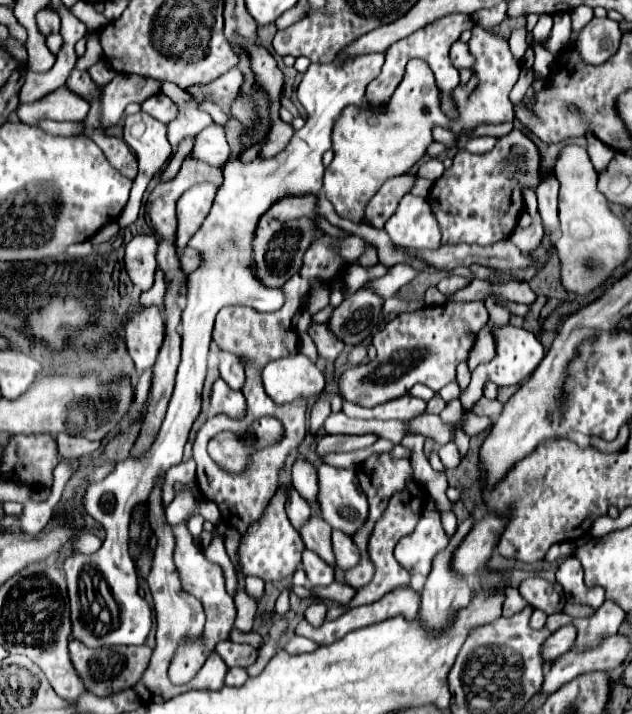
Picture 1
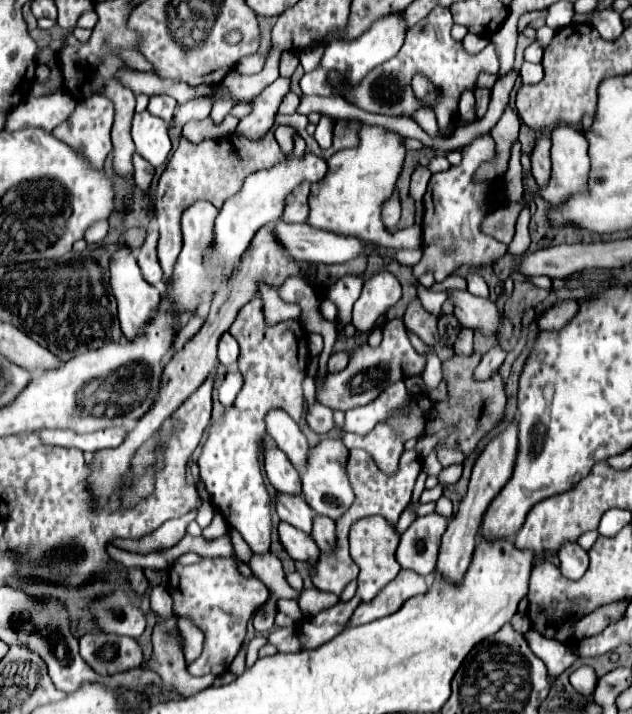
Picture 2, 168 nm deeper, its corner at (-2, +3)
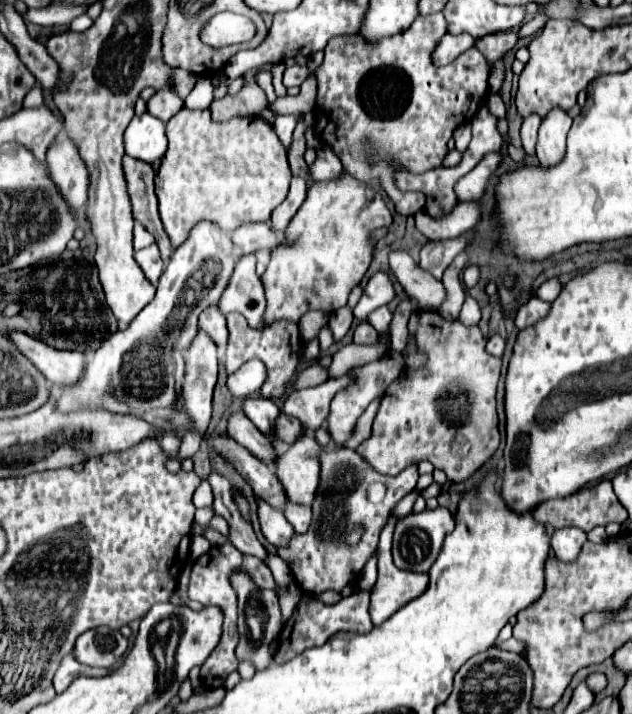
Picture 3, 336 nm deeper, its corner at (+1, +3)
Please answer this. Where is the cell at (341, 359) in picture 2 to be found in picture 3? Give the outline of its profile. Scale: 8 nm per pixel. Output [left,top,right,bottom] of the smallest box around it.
[292,362,328,390]

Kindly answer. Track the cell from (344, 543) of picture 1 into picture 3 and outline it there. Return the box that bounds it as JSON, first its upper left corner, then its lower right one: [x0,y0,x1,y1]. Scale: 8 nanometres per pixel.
[282,502,312,532]

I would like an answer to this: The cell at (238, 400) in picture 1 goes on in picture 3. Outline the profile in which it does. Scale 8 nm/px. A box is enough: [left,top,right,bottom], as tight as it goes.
[228,360,266,398]

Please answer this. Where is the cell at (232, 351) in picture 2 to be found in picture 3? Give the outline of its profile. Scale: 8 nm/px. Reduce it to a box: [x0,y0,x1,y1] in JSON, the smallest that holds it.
[200,306,228,348]

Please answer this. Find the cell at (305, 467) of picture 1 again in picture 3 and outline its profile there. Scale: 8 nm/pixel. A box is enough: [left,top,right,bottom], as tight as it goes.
[242,396,280,434]

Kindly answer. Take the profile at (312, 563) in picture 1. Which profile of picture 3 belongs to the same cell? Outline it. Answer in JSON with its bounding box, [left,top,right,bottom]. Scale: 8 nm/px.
[256,498,294,546]

